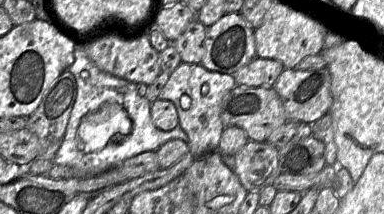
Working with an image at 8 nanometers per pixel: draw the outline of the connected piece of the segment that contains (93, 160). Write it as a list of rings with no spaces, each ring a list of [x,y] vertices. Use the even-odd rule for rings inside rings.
[[[75,47],[74,62],[68,71],[76,80],[77,95],[70,118],[67,124],[63,142],[55,157],[55,165],[69,167],[77,172],[76,177],[88,177],[116,168],[126,159],[140,153],[156,151],[160,146],[172,139],[180,139],[188,144],[189,138],[185,131],[178,125],[171,131],[158,129],[151,119],[151,104],[146,97],[137,92],[137,84],[114,77],[96,67],[88,58],[82,47]],[[117,103],[120,105],[132,122],[132,131],[128,136],[115,136],[101,151],[83,153],[78,150],[76,132],[82,119],[89,113],[98,110],[103,104]]]

